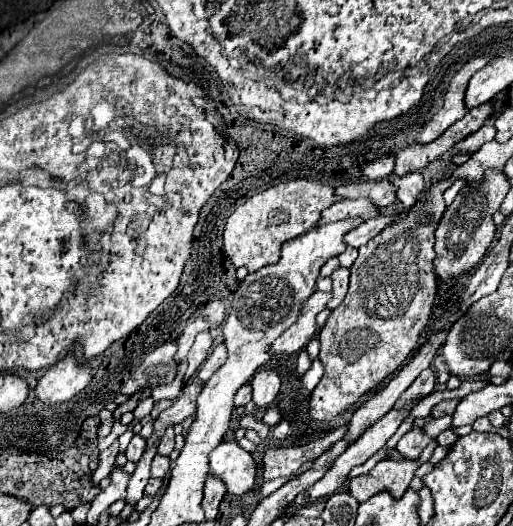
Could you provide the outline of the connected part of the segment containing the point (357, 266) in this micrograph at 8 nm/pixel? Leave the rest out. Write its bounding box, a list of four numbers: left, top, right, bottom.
[309,177,451,423]

